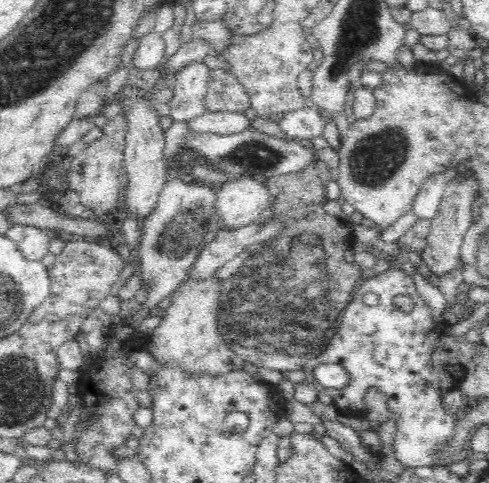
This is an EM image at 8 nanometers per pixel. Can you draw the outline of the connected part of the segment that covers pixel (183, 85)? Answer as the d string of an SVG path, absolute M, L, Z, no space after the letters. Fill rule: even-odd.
M203 61L190 63L178 73L172 89L173 97L169 101L170 117L174 122L188 123L207 112L202 107L202 97L210 73L211 69Z

